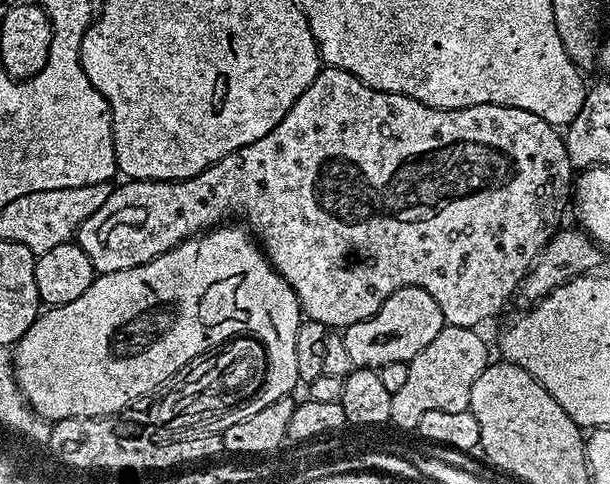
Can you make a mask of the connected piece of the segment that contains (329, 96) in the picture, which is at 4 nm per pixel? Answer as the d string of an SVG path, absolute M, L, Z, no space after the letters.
M324 66L324 67L321 67L321 69L320 69L320 72L319 72L319 74L318 74L318 75L316 75L316 77L315 77L315 78L314 78L314 82L310 82L310 86L306 86L306 90L305 90L305 91L304 91L304 93L303 93L303 94L302 94L302 98L298 98L298 102L294 102L294 106L290 106L290 110L289 110L289 111L288 111L288 113L287 113L287 114L286 114L286 118L282 118L282 122L278 122L278 126L274 126L274 130L270 130L270 134L266 134L266 138L258 138L258 142L250 142L250 146L242 146L242 147L241 147L241 148L239 148L239 149L238 149L238 150L237 150L237 152L231 152L231 153L230 153L230 154L226 154L226 158L222 158L222 159L221 159L221 160L219 160L219 161L218 161L218 163L217 163L217 164L212 164L212 165L211 165L211 166L210 166L210 167L209 167L209 168L207 168L207 169L206 169L206 170L202 170L202 174L198 174L198 175L197 175L197 176L195 176L195 177L194 177L194 178L186 178L186 179L185 179L185 180L177 180L177 181L175 181L175 180L128 180L128 181L127 181L127 182L124 182L124 185L122 185L122 186L121 186L121 188L119 188L119 186L116 186L116 187L113 187L113 189L112 189L112 192L111 192L111 194L110 194L110 195L109 195L109 197L108 197L108 198L106 198L106 202L104 202L104 203L103 203L103 204L102 204L102 206L100 206L100 207L99 207L99 208L98 208L98 210L96 210L96 211L94 211L94 214L90 214L90 216L89 216L89 217L88 217L88 218L86 218L86 220L85 220L85 221L82 221L82 223L81 223L81 224L80 224L80 227L79 227L79 228L78 228L78 229L77 229L77 231L76 231L76 235L75 235L75 237L74 237L74 240L75 240L75 243L77 243L77 244L79 244L79 246L80 246L80 249L82 249L82 251L83 251L83 252L84 252L84 253L85 253L85 254L86 254L86 258L90 258L90 262L91 262L91 263L92 263L92 265L93 265L93 266L95 266L95 268L96 268L96 271L97 271L97 273L100 273L100 274L103 274L103 273L106 273L106 272L117 272L117 271L118 271L118 270L130 270L130 269L131 269L131 268L132 268L132 267L138 267L138 266L142 266L142 265L143 265L143 264L149 264L149 263L150 263L150 261L152 261L152 260L153 260L153 259L154 259L154 258L158 258L158 257L159 257L159 256L160 256L160 255L161 255L161 254L162 254L162 253L164 253L164 252L168 252L168 251L169 251L169 250L170 250L170 249L172 249L172 248L177 248L177 247L178 247L178 246L179 246L179 245L180 245L180 243L181 243L181 242L183 242L183 240L187 240L187 239L189 239L189 238L191 238L191 237L194 237L194 236L199 236L199 235L201 235L201 233L203 233L203 232L204 232L204 231L205 231L205 230L211 230L211 229L213 229L213 228L215 228L215 227L217 227L217 225L219 225L219 224L220 224L220 223L221 223L221 222L224 222L224 221L227 221L227 220L224 220L224 219L226 219L226 218L227 218L227 216L241 216L241 218L242 218L242 219L244 219L244 220L245 220L245 221L244 221L244 220L241 220L241 221L243 221L243 223L244 223L244 224L245 224L245 225L247 225L247 227L248 227L248 228L249 228L249 229L251 229L251 231L252 231L252 232L253 232L253 233L254 233L254 236L255 236L255 239L256 239L256 240L257 240L257 241L259 241L259 243L260 243L260 244L261 244L261 245L262 245L262 251L263 251L263 253L264 253L264 255L265 255L265 256L267 256L267 258L268 258L268 262L269 262L269 264L271 264L271 265L272 265L272 267L273 267L273 268L275 268L275 269L276 269L276 273L277 273L277 274L278 274L278 275L280 275L280 276L281 276L281 277L282 277L282 279L284 279L284 280L285 280L285 281L286 281L286 283L287 283L287 284L289 284L289 285L290 285L290 287L291 287L291 288L292 288L292 289L293 289L293 290L294 290L294 294L295 294L295 295L296 295L296 297L297 297L297 298L298 298L298 299L300 299L300 311L301 311L301 313L303 313L303 315L304 315L304 316L305 316L305 317L307 317L307 319L309 319L309 320L313 320L313 321L314 321L314 322L318 322L318 323L319 323L319 324L323 324L323 325L324 325L324 327L325 327L325 329L328 329L328 330L343 330L343 329L345 329L345 328L348 328L348 327L350 327L350 326L351 326L351 324L353 324L353 323L354 323L354 322L362 322L362 321L363 321L363 320L365 320L365 319L366 319L366 318L370 318L370 317L371 317L371 316L373 316L373 315L374 315L374 313L375 313L375 312L376 312L376 311L377 311L377 310L378 310L378 309L380 309L380 307L381 307L381 306L383 306L383 305L384 305L384 303L385 303L385 302L386 302L386 298L390 298L390 294L394 294L394 293L395 293L395 292L397 292L397 291L398 291L398 290L402 290L402 289L403 289L403 288L425 288L425 290L427 290L427 292L429 292L429 293L430 293L430 295L432 295L432 297L433 297L433 298L434 298L434 302L438 302L438 306L439 306L439 307L440 307L440 309L441 309L441 310L442 310L442 314L443 314L443 315L444 315L444 323L445 323L445 325L450 325L450 324L453 324L453 325L454 325L454 326L462 326L462 327L463 327L463 328L476 328L476 327L477 327L477 326L480 326L480 323L482 323L482 322L483 322L483 320L488 320L488 319L490 319L490 318L491 318L491 316L496 316L496 315L498 315L498 314L499 314L499 312L500 312L500 311L502 311L502 310L503 310L503 308L504 308L504 303L506 303L506 302L507 302L507 300L508 300L508 299L510 299L510 298L511 298L511 296L512 296L512 295L514 295L514 294L515 294L515 292L516 292L516 295L517 295L517 292L518 292L518 289L519 289L519 288L520 288L520 287L521 287L521 285L523 285L523 284L524 284L524 283L525 283L525 280L526 280L526 277L527 277L527 276L528 276L528 275L529 275L529 273L531 273L531 271L532 271L532 269L533 269L533 267L534 267L534 265L535 265L535 263L536 263L536 261L537 261L537 259L538 259L538 257L539 257L539 255L540 255L540 253L541 253L541 252L543 252L543 251L544 251L544 249L545 249L545 247L546 247L546 245L547 245L547 244L549 244L549 243L550 243L550 242L551 242L551 241L552 241L552 238L553 238L553 236L555 236L555 235L556 235L556 233L557 233L557 231L558 231L558 229L559 229L559 228L560 228L560 227L561 227L561 224L560 224L560 219L562 219L562 218L563 218L563 216L564 216L564 207L566 207L566 206L567 206L567 204L568 204L568 207L569 207L569 204L570 204L570 197L571 197L571 196L572 196L572 195L573 195L573 192L574 192L574 167L573 167L573 164L572 164L572 162L571 162L571 160L570 160L570 154L568 154L568 153L567 153L567 146L566 146L566 144L565 144L565 137L564 137L564 136L563 136L563 135L561 135L561 133L560 133L560 132L559 132L559 134L558 134L558 133L556 133L556 132L559 132L559 131L557 131L557 129L556 129L556 128L555 128L555 127L553 127L553 125L551 125L551 124L547 124L547 122L546 122L546 121L544 121L544 120L543 120L543 119L542 119L542 118L538 118L538 114L530 114L530 110L518 110L518 109L517 109L517 108L507 108L507 107L506 107L506 106L494 106L494 105L493 105L493 104L483 104L483 105L482 105L482 106L466 106L466 107L465 107L465 108L431 108L431 107L430 107L430 106L426 106L426 105L425 105L425 104L423 104L423 103L422 103L422 102L418 102L418 101L417 101L417 100L415 100L415 99L414 99L414 98L410 98L410 97L409 97L409 96L407 96L407 95L406 95L406 94L390 94L390 93L389 93L389 92L383 92L383 91L382 91L382 90L374 90L374 89L373 89L373 88L371 88L371 87L370 87L370 86L366 86L366 82L362 82L362 81L361 81L361 80L359 80L359 79L358 79L358 78L354 78L354 74L350 74L350 73L349 73L349 72L347 72L347 71L346 71L346 70L342 70L342 69L341 69L341 68L329 68L329 67L327 67L327 66Z

